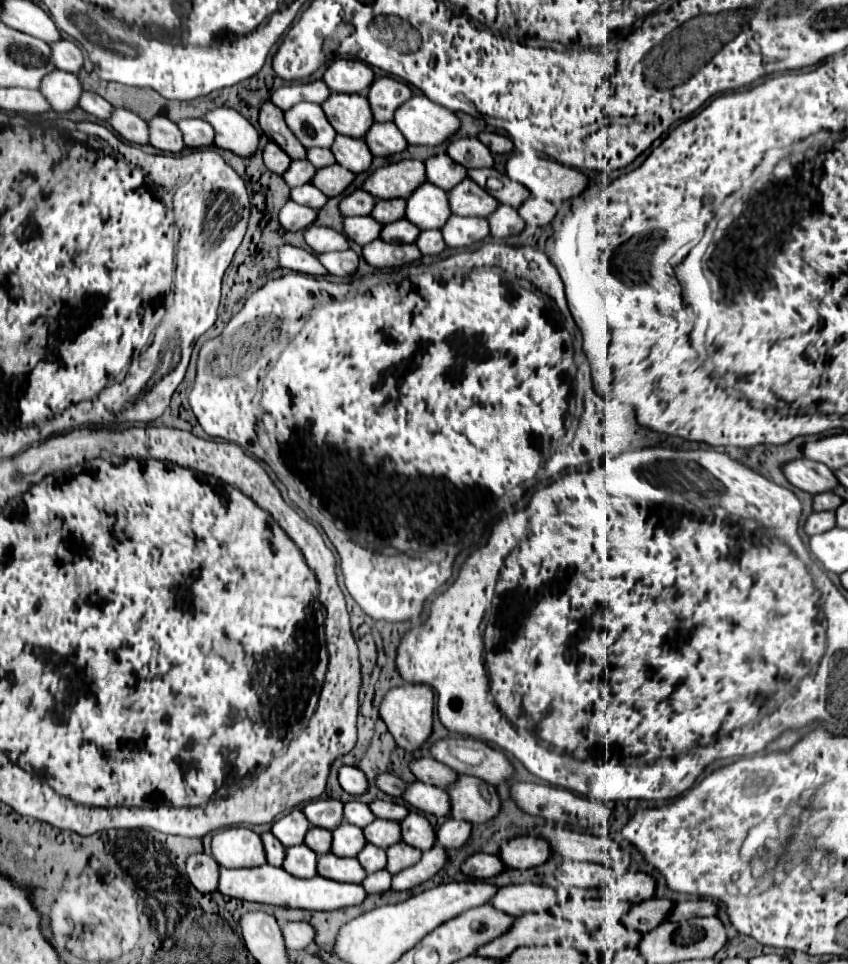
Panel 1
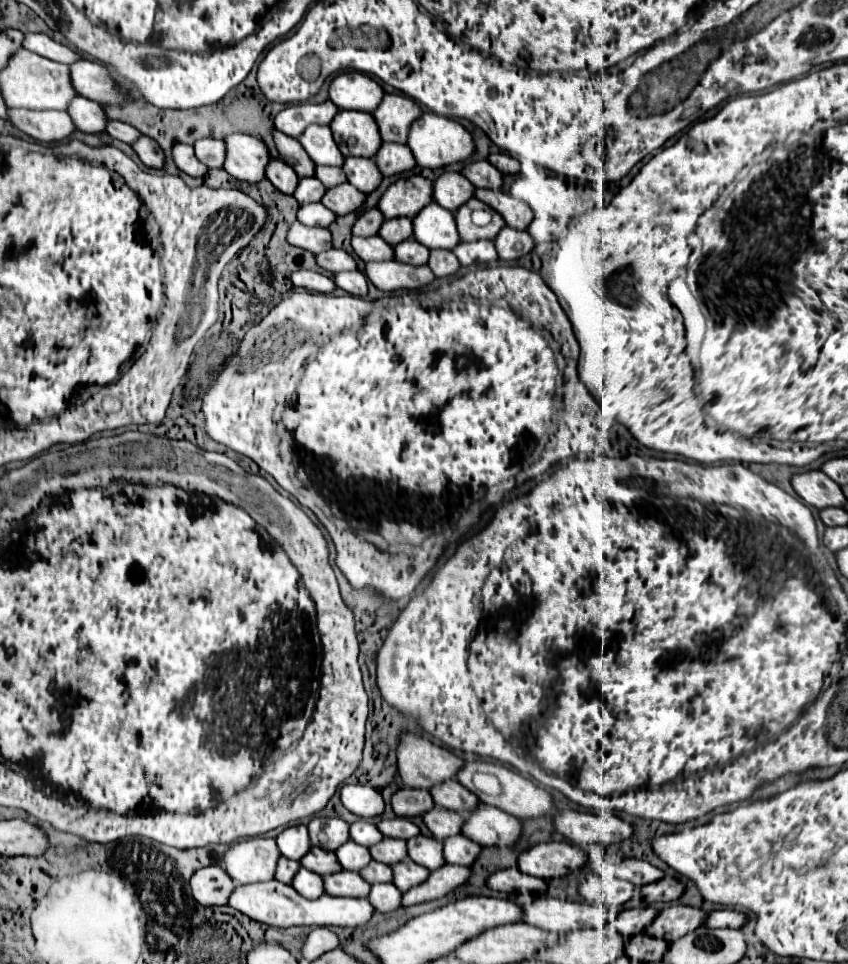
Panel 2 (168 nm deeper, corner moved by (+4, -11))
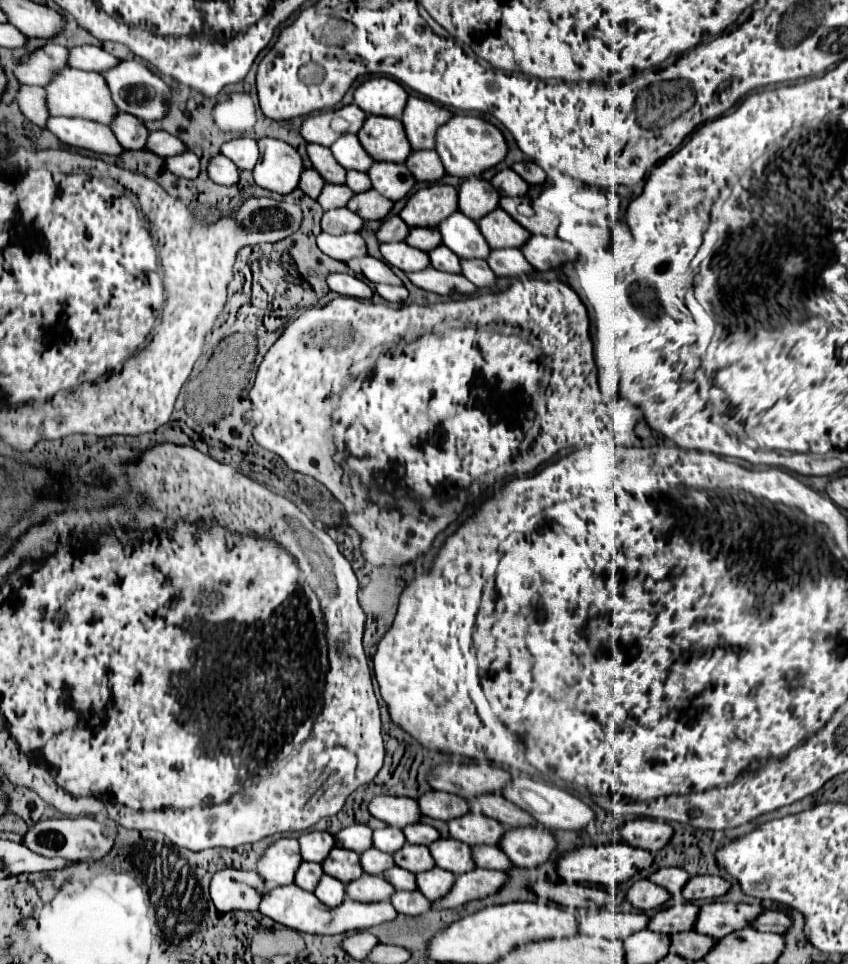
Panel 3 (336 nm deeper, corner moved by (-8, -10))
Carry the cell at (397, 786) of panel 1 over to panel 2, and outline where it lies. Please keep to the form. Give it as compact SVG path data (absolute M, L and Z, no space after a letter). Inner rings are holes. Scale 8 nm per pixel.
M400 789L392 795L392 809L400 817L418 817L424 815L426 811L434 809L434 801L430 791L424 789Z

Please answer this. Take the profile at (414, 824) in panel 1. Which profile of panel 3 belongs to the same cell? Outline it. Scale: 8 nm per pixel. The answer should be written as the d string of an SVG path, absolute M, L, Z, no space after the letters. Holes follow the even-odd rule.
M440 838L428 848L436 866L440 866L442 870L456 874L456 872L468 872L468 868L474 868L470 846L466 846L464 842L456 842L454 838L446 838L446 840Z

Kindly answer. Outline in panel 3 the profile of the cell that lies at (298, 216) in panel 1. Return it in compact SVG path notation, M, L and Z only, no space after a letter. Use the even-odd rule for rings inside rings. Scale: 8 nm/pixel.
M320 232L316 236L318 248L328 254L334 260L350 260L354 256L364 256L366 254L366 244L360 238L360 234L340 234L332 236L326 232Z

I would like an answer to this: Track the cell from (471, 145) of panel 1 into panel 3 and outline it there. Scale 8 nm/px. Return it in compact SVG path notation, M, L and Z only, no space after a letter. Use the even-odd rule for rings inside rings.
M504 168L496 172L490 180L490 184L498 190L500 196L524 196L528 190L528 182L524 182L514 170Z

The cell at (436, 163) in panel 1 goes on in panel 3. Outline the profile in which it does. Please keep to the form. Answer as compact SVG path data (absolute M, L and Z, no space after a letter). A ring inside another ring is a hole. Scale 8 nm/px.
M470 176L458 186L458 210L472 220L480 220L492 208L498 208L500 194L482 178Z

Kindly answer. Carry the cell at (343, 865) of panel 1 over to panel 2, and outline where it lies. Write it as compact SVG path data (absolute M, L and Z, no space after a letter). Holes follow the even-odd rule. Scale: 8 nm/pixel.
M338 871L324 877L324 887L334 897L368 897L372 885L354 871Z

